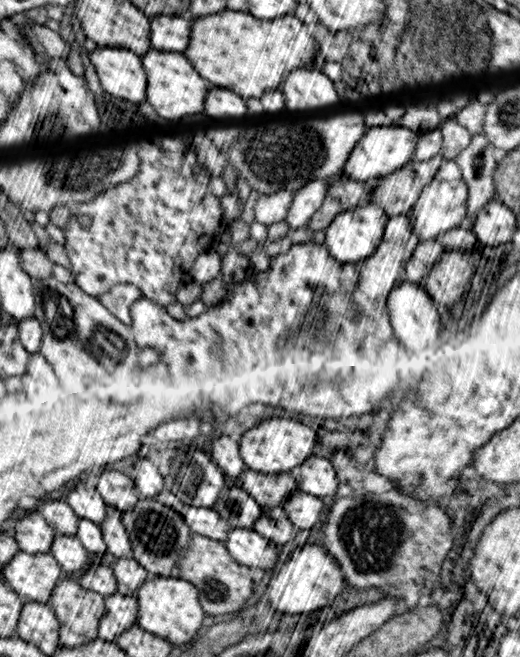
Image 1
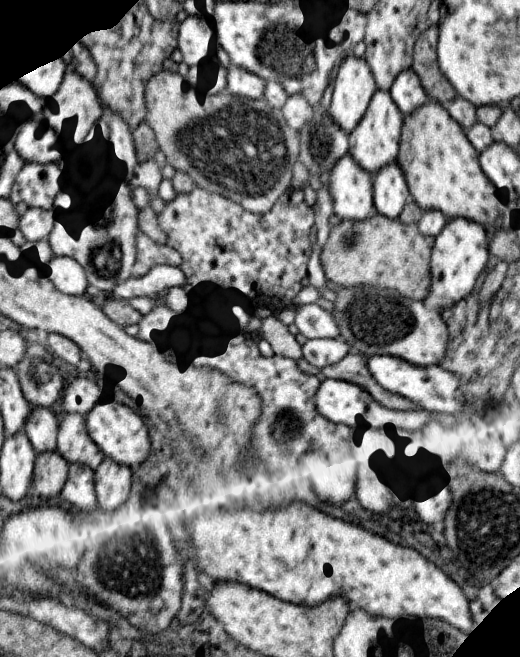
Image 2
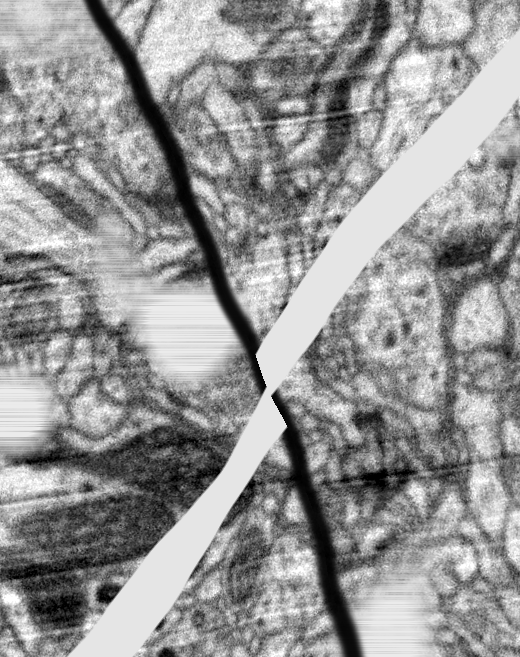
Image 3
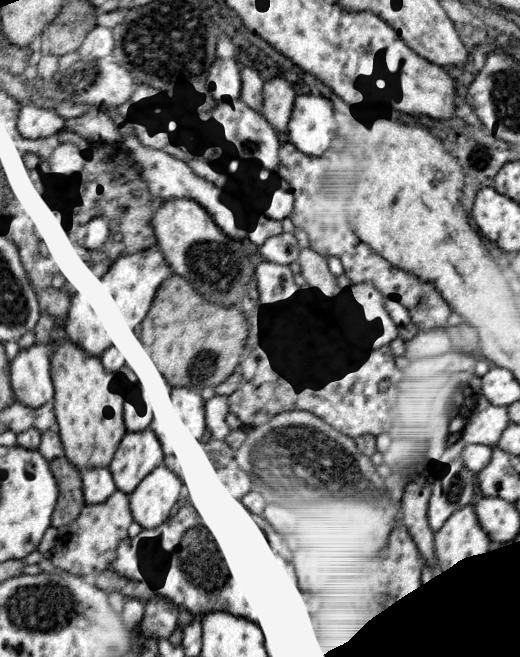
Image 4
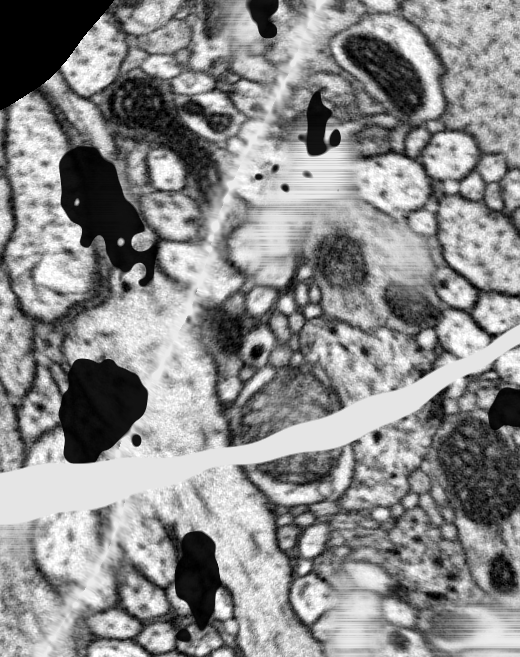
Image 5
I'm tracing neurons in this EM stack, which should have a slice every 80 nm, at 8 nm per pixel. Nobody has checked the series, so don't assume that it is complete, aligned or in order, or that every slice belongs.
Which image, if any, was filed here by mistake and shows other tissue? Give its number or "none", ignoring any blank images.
3

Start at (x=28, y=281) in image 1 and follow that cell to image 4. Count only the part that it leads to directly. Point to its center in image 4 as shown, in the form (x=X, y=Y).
(x=452, y=488)

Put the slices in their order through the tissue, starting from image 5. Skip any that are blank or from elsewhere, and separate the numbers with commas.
5, 4, 2, 1

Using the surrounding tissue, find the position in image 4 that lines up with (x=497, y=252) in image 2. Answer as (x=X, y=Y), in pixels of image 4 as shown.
(x=60, y=300)

